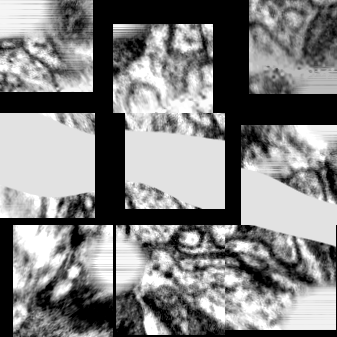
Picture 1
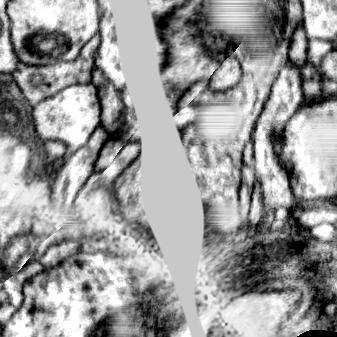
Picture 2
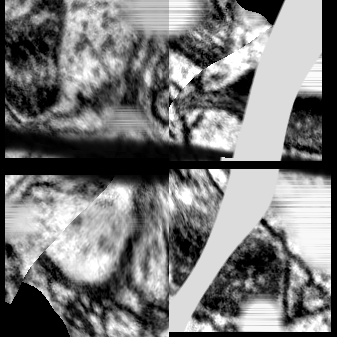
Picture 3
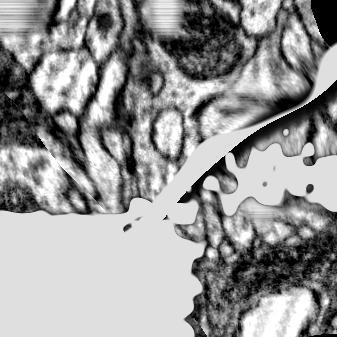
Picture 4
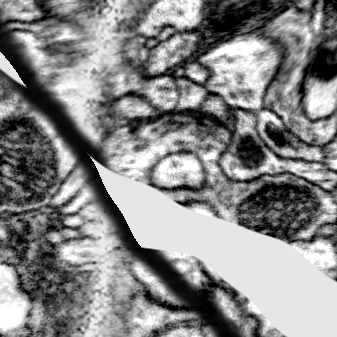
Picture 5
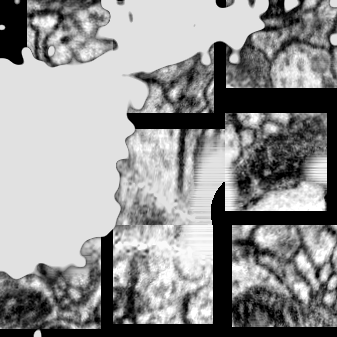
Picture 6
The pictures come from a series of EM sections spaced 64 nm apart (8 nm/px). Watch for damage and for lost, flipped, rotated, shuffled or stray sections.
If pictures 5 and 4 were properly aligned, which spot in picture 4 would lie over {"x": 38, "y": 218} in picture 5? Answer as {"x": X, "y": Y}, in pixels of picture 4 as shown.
{"x": 211, "y": 286}

